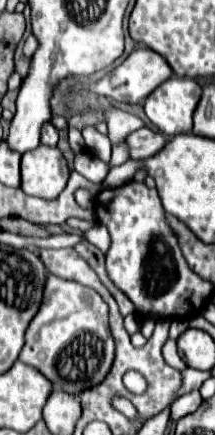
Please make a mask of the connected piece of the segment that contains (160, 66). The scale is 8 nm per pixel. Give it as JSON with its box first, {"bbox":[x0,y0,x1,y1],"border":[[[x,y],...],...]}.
{"bbox":[81,48,173,104],"border":[[[135,48],[117,68],[113,68],[109,74],[105,74],[101,80],[87,84],[81,90],[105,96],[105,98],[113,98],[119,102],[129,102],[129,104],[141,104],[145,102],[145,98],[159,88],[165,80],[169,80],[173,76],[173,70],[167,66],[167,60],[163,56],[159,56],[157,52],[149,50],[149,48]]]}

